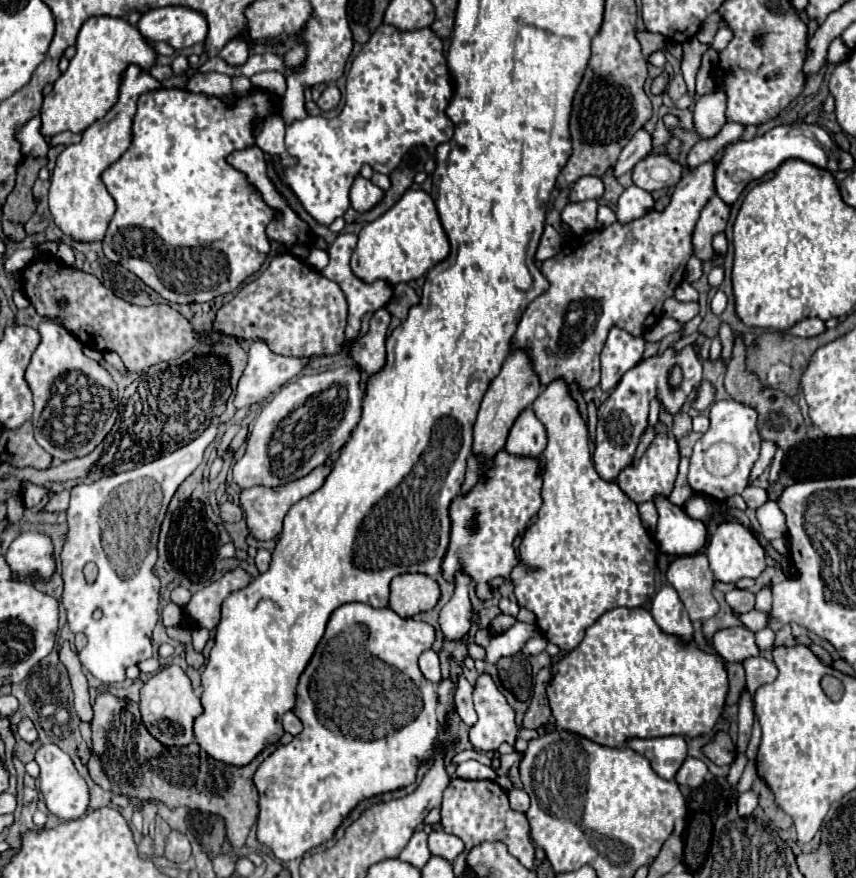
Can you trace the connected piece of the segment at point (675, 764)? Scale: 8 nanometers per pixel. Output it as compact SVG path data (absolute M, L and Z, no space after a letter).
M664 736L664 738L628 738L628 748L648 758L654 772L664 780L672 780L680 764L686 760L686 742L682 736Z

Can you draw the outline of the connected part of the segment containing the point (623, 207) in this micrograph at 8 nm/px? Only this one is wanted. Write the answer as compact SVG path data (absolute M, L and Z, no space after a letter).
M630 186L622 192L618 204L616 204L616 216L620 224L628 224L640 216L644 216L646 212L650 212L654 208L654 198L650 192Z

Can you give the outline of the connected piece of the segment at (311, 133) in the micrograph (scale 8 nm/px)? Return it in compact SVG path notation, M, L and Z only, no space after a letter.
M382 24L354 58L346 80L344 108L336 118L306 116L286 126L284 146L298 162L284 166L272 156L280 180L322 226L330 226L350 208L348 190L362 164L390 174L410 148L424 146L434 154L436 146L454 134L454 124L444 114L452 98L452 80L448 80L442 40L430 28L400 32Z

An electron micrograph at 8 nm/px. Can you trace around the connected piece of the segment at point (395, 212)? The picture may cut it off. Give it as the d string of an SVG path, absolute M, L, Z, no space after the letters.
M410 188L390 210L360 230L352 270L364 282L386 280L390 284L400 284L424 276L448 254L450 244L440 224L432 196L424 190Z

